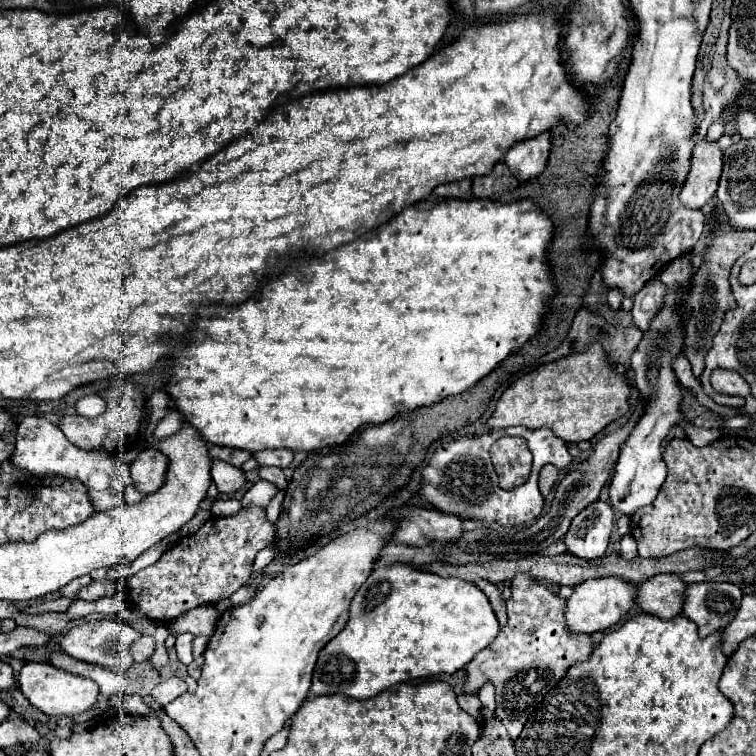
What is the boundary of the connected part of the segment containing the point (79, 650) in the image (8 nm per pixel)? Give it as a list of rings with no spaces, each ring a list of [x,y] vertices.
[[[97,619],[97,621],[87,621],[81,625],[75,625],[61,637],[61,649],[71,655],[73,659],[87,661],[105,669],[119,669],[127,671],[133,665],[133,659],[129,655],[129,647],[141,637],[137,629],[127,625],[125,621],[119,619]]]

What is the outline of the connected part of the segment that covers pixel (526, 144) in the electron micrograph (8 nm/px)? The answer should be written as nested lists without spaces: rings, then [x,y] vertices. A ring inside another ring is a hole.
[[[549,133],[521,141],[515,147],[511,147],[509,153],[505,155],[505,163],[513,177],[519,179],[521,183],[539,177],[541,171],[545,169],[549,147],[551,147]]]

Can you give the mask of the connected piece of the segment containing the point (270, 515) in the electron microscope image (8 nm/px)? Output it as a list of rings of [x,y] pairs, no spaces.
[[[279,490],[273,498],[273,501],[265,507],[265,515],[267,515],[267,519],[269,519],[273,525],[275,525],[277,519],[279,519],[279,511],[282,509],[283,499],[284,491]]]

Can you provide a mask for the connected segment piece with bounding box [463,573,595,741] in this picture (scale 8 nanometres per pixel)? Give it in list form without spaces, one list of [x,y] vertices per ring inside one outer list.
[[[517,573],[511,581],[511,597],[507,599],[507,625],[499,631],[497,639],[483,649],[481,653],[477,653],[477,657],[465,667],[467,671],[467,681],[463,685],[465,693],[479,693],[479,675],[487,675],[485,683],[493,683],[495,687],[495,715],[497,719],[507,727],[509,737],[515,741],[525,725],[525,721],[529,719],[529,715],[535,711],[535,707],[539,705],[539,701],[547,695],[547,691],[551,691],[569,671],[571,665],[575,663],[583,663],[591,657],[595,643],[591,639],[591,635],[587,633],[573,633],[567,625],[565,625],[565,597],[561,597],[557,593],[557,589],[545,581],[537,581],[525,573]]]

